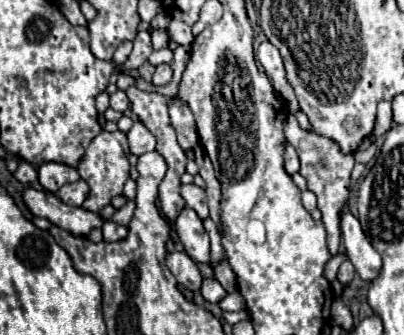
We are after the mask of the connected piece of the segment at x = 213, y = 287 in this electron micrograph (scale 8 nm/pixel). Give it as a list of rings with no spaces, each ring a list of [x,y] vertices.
[[[204,280],[202,282],[202,288],[200,288],[200,294],[204,296],[204,300],[216,304],[226,294],[226,290],[216,280]]]

